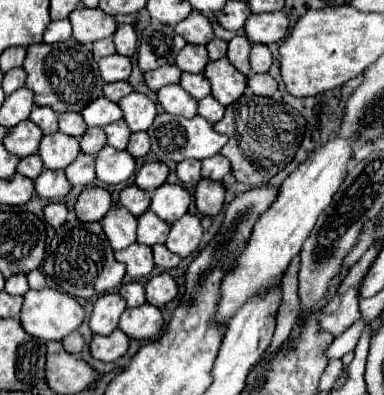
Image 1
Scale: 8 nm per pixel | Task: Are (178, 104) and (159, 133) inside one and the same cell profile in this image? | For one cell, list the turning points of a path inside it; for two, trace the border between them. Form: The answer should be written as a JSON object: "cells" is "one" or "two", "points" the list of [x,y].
{"cells":"two","points":[[165,113],[185,116],[186,118],[193,118],[194,116],[198,115]]}

